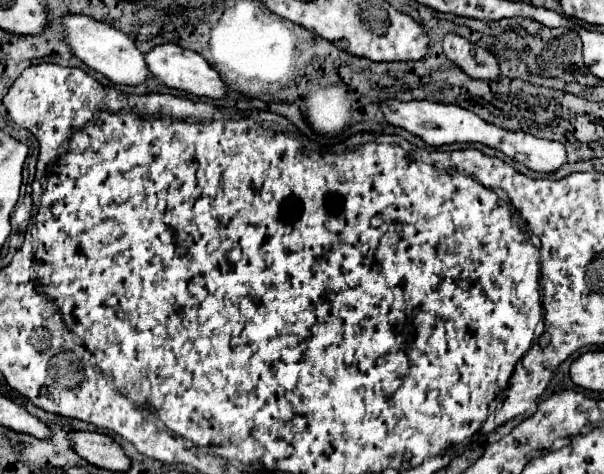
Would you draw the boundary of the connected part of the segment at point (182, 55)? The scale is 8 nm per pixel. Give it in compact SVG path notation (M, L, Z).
M160 44L160 46L154 46L150 52L146 52L146 64L148 64L148 70L152 72L152 76L162 80L168 88L184 90L194 96L206 96L206 98L214 98L214 100L218 100L226 94L226 88L224 88L218 72L194 50L182 48L178 44Z

